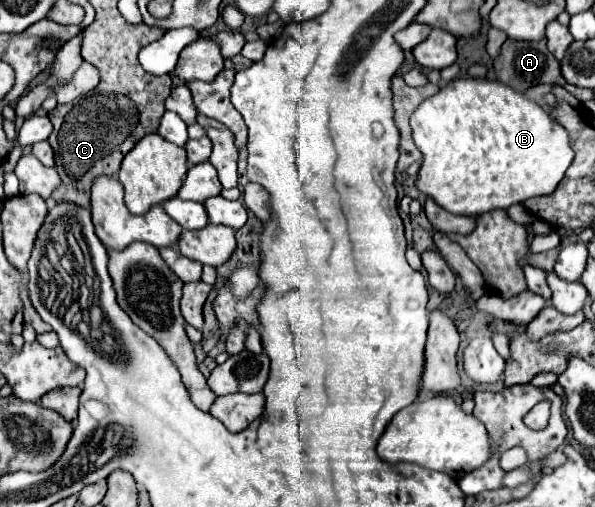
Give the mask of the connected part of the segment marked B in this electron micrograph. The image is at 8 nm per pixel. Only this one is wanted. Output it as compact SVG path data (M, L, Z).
M455 78L435 96L427 98L411 116L413 142L423 154L417 188L453 214L481 216L485 212L519 204L533 196L551 194L573 162L567 130L539 104L511 86L489 78Z

